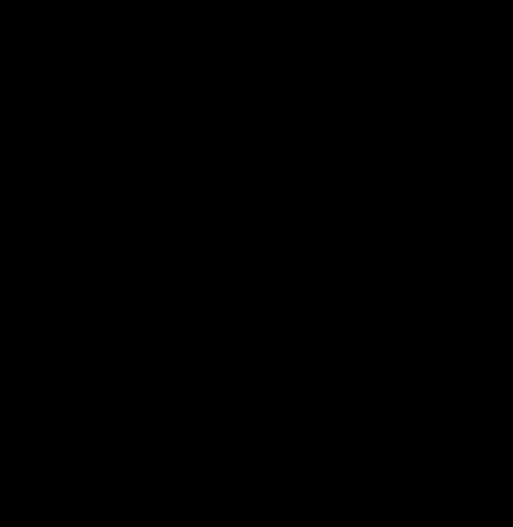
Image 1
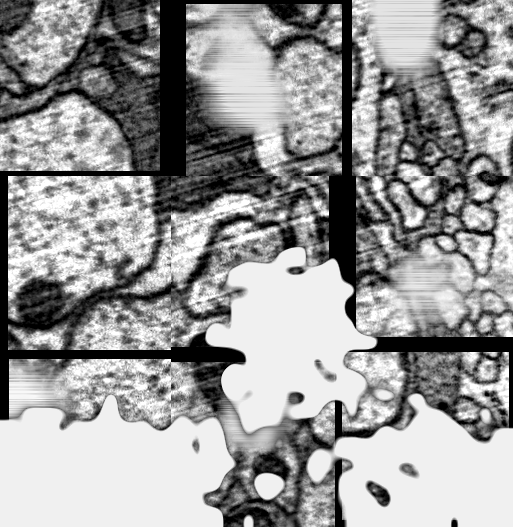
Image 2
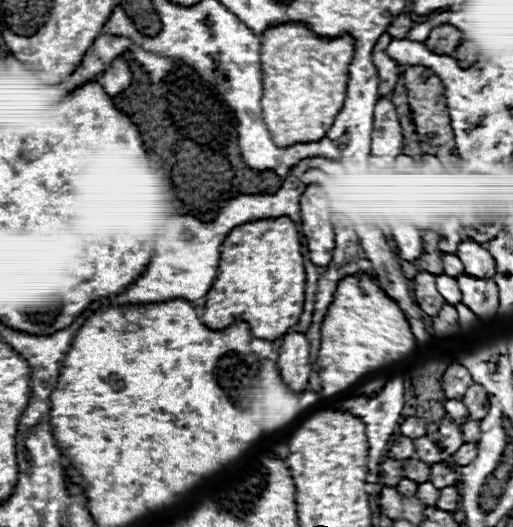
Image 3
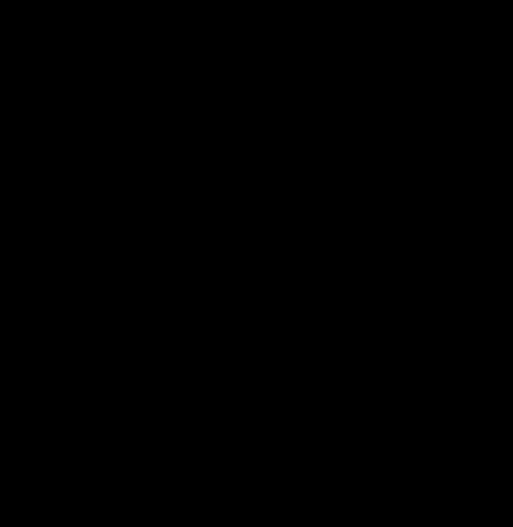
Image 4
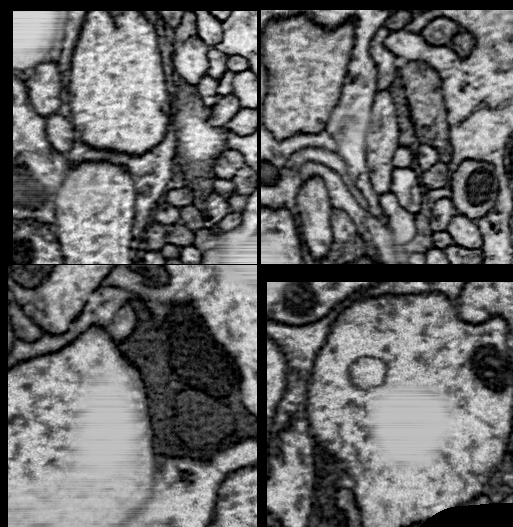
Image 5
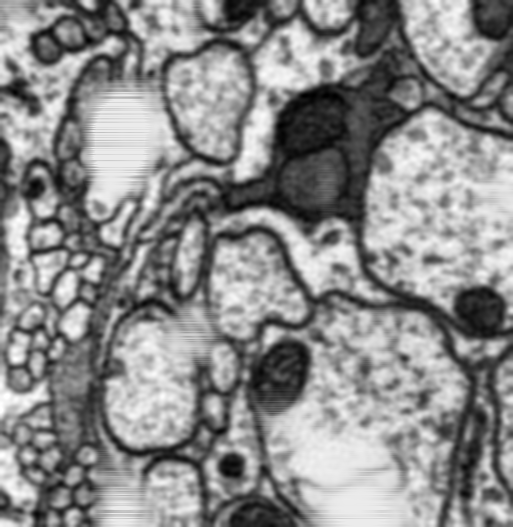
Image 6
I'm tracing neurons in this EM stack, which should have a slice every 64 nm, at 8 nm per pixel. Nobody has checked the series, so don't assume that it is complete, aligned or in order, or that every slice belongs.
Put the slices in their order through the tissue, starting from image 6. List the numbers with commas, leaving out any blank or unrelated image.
6, 2, 3, 5

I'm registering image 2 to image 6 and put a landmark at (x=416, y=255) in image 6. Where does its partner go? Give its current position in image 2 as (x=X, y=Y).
(x=103, y=253)

